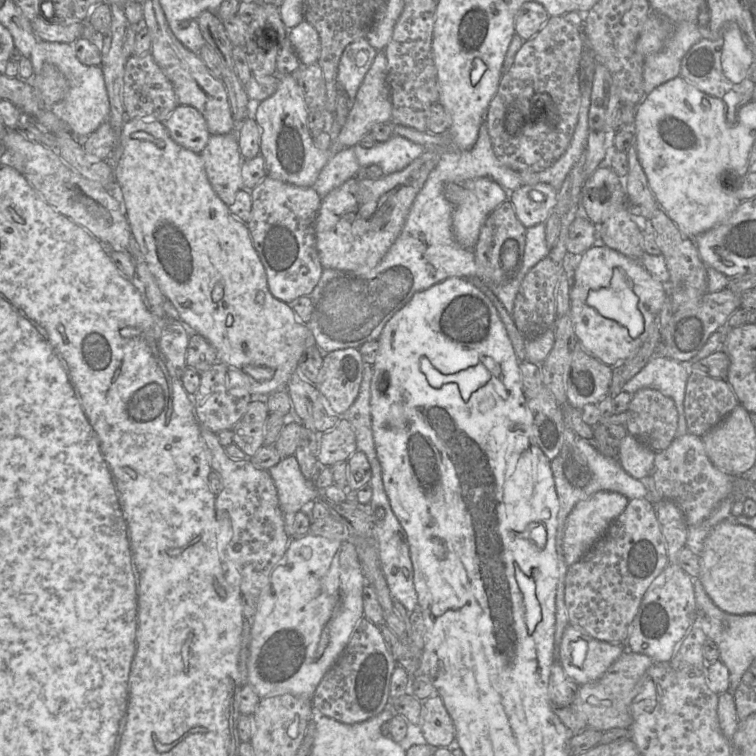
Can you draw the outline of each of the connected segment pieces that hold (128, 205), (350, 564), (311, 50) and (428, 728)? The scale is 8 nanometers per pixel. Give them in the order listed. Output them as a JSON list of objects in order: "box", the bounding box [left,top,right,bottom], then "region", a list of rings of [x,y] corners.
[{"box":[112,119,316,397],"region":[[[127,119],[120,134],[121,154],[114,166],[115,187],[112,192],[121,201],[127,217],[132,237],[136,240],[139,250],[150,272],[155,277],[164,297],[169,300],[178,313],[178,319],[194,333],[202,335],[215,348],[217,361],[234,366],[241,370],[250,382],[251,393],[255,397],[267,397],[287,384],[296,370],[301,358],[308,348],[316,346],[315,338],[306,324],[298,323],[295,312],[287,304],[272,296],[268,289],[264,266],[252,244],[248,227],[231,214],[229,207],[217,196],[207,178],[204,161],[200,154],[183,148],[174,142],[163,122],[149,119]]]},{"box":[247,533,366,700],"region":[[[311,533],[300,538],[291,538],[285,554],[271,573],[268,586],[258,597],[258,609],[252,622],[247,660],[248,683],[261,698],[290,693],[304,699],[312,700],[319,682],[342,653],[356,625],[364,617],[362,593],[365,585],[366,579],[362,572],[356,545],[353,540],[330,540]]]},{"box":[288,19,321,66],"region":[[[305,19],[288,30],[288,38],[302,66],[317,63],[321,54],[321,43],[316,29]]]},{"box":[418,695,456,748],"region":[[[439,695],[423,701],[418,725],[426,744],[433,748],[447,747],[456,739],[453,720]]]}]

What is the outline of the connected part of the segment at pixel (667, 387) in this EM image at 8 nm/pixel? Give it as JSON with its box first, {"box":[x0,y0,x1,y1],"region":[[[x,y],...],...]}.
{"box":[622,354,689,437],"region":[[[656,354],[624,384],[622,390],[632,395],[639,389],[652,388],[671,398],[678,412],[676,437],[682,436],[688,433],[684,398],[689,374],[688,365]]]}

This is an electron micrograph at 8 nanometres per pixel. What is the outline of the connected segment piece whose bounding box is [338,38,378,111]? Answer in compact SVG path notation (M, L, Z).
M365 38L350 43L344 49L338 67L339 89L348 94L348 110L352 108L358 89L378 51Z

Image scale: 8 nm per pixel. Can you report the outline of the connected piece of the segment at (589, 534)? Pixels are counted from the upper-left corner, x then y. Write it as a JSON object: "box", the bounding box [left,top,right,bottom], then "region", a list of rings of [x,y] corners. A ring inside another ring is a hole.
{"box":[563,491,628,567],"region":[[[598,491],[576,503],[568,516],[563,537],[563,554],[568,567],[579,561],[605,534],[612,521],[626,508],[628,501],[618,492]]]}

